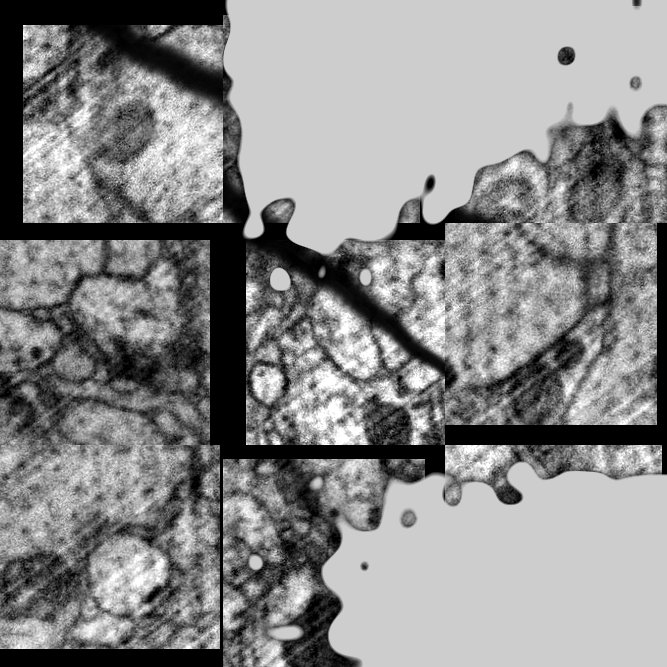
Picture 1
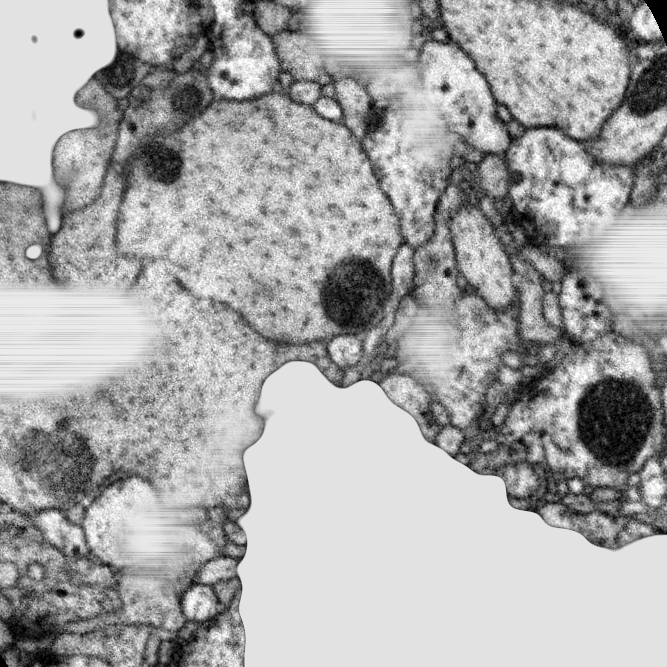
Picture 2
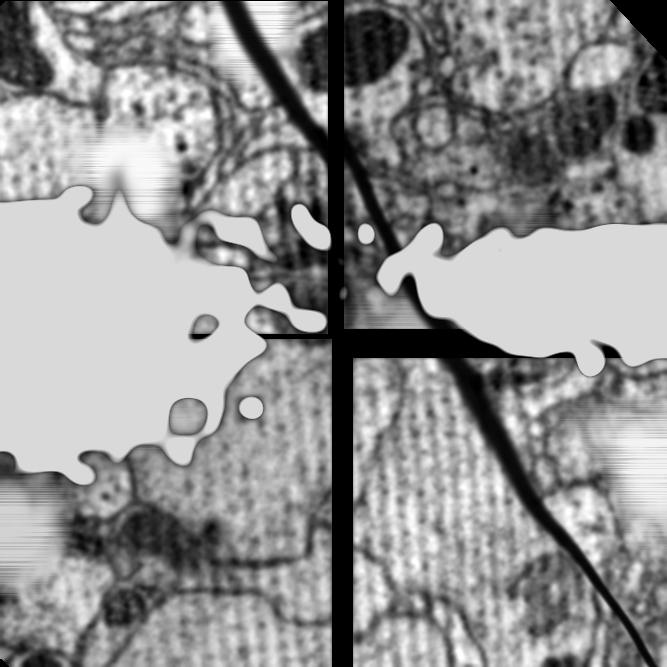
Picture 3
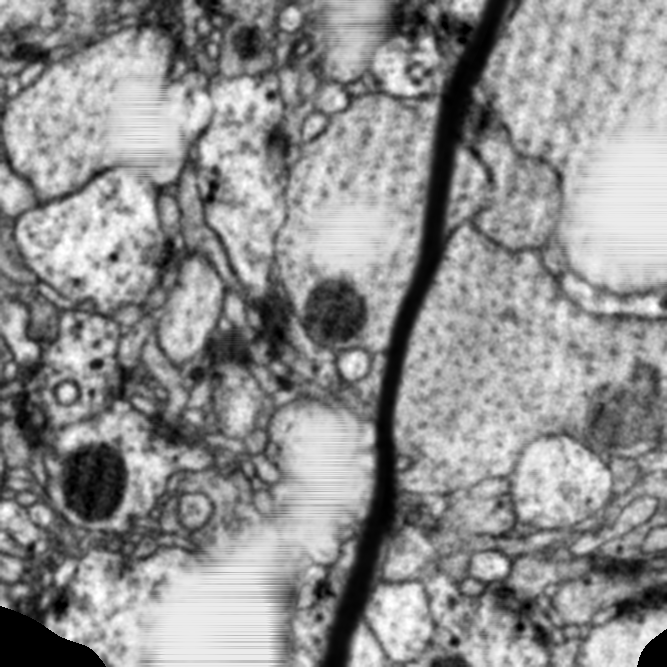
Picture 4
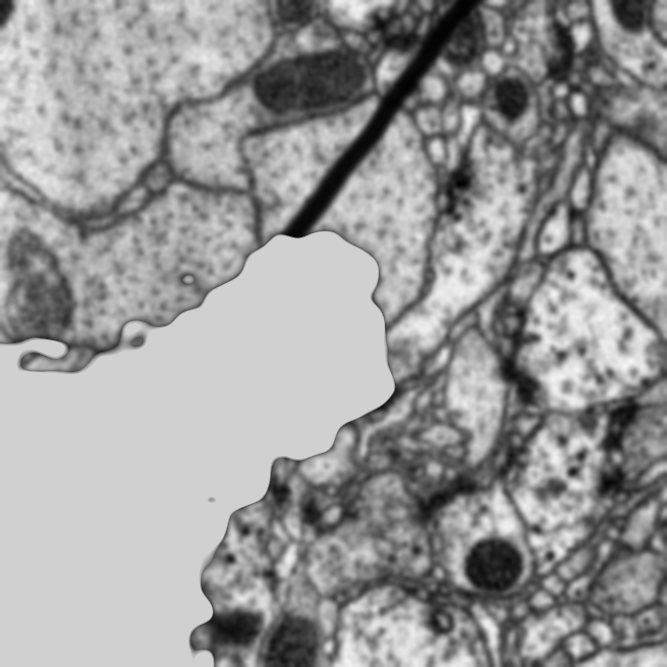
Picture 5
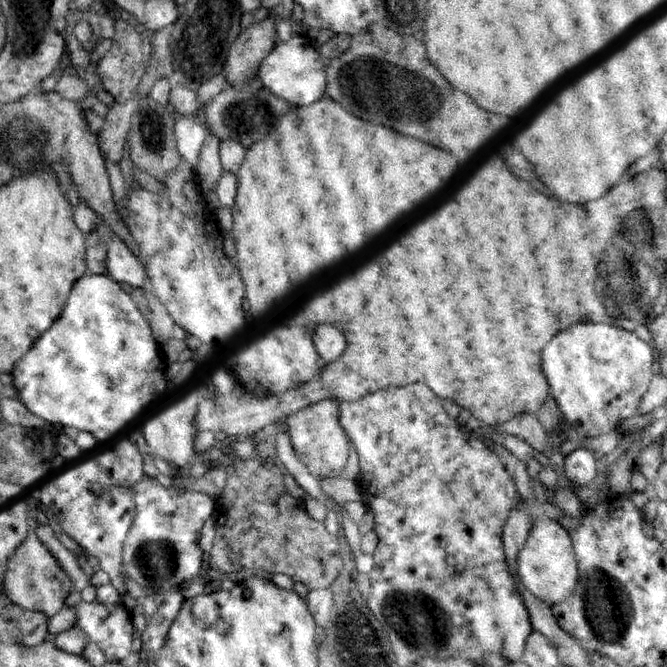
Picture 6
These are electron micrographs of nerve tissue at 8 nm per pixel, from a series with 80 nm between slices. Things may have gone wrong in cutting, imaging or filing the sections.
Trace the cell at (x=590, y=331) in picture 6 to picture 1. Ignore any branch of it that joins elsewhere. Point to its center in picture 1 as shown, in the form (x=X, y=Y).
(x=126, y=573)

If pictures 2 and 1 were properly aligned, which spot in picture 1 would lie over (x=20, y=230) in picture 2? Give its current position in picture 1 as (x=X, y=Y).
(x=494, y=246)

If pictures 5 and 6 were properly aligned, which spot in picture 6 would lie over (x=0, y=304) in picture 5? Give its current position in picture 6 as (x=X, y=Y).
(x=663, y=285)

